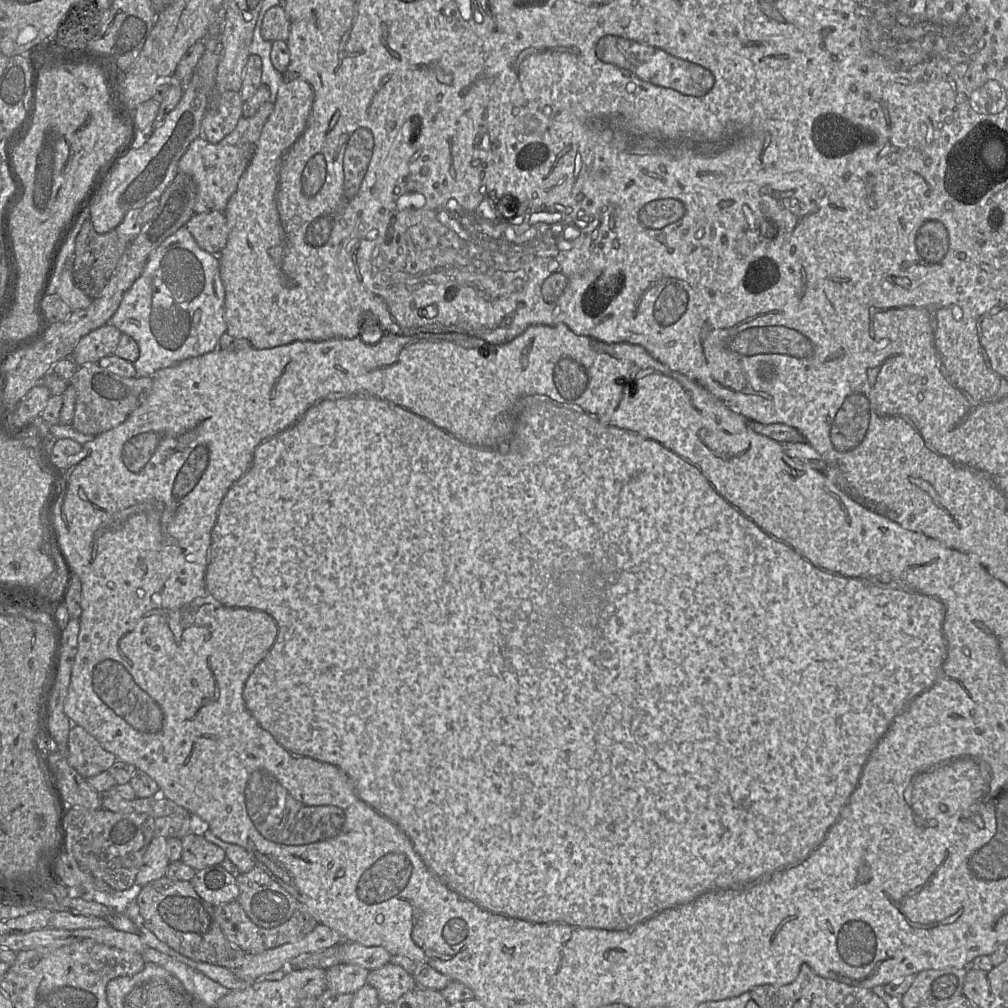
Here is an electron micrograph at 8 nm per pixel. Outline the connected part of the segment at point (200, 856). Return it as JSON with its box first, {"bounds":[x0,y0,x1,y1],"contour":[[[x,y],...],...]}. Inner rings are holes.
{"bounds":[181,833,226,871],"contour":[[[189,833],[181,839],[181,843],[181,861],[194,871],[213,865],[220,865],[226,858],[225,851],[207,841],[203,835]]]}

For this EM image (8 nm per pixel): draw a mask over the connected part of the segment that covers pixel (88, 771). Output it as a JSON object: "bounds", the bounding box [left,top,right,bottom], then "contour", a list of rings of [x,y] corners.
{"bounds":[67,724,116,778],"contour":[[[72,724],[68,736],[67,761],[84,778],[107,771],[116,756],[105,750],[83,727]]]}

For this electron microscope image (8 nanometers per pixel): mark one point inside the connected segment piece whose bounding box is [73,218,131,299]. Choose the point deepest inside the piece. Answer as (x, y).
(96, 256)

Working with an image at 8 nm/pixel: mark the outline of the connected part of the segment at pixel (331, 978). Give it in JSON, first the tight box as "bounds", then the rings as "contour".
{"bounds":[325,964,369,994],"contour":[[[337,964],[325,970],[327,989],[355,994],[367,983],[369,970],[352,964]]]}

